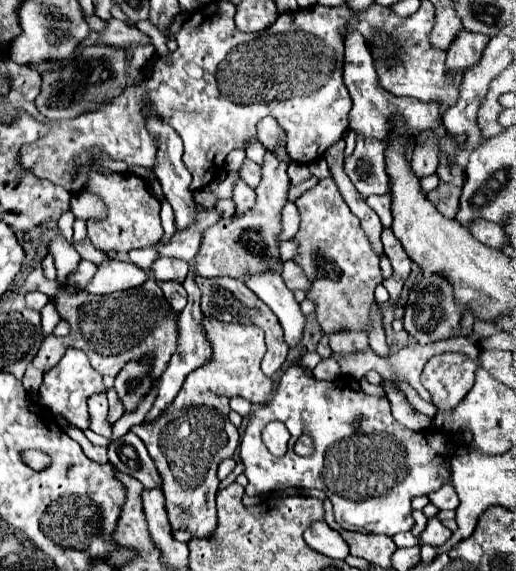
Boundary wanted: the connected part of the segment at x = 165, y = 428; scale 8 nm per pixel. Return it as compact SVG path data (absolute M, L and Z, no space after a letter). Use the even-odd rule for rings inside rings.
M204 318L206 336L212 344L212 360L210 364L194 370L188 374L182 390L172 400L170 408L154 420L154 424L140 424L132 428L132 432L144 442L148 448L160 476L164 478L164 498L166 498L166 510L172 524L172 532L176 540L190 542L192 538L209 538L216 530L216 492L218 492L218 464L226 458L232 458L238 448L238 430L228 420L230 414L230 398L242 396L250 400L252 404L264 404L270 398L270 392L274 392L272 380L260 370L260 362L264 358L266 346L264 346L264 332L256 326L242 326L242 324L224 324L212 318Z

